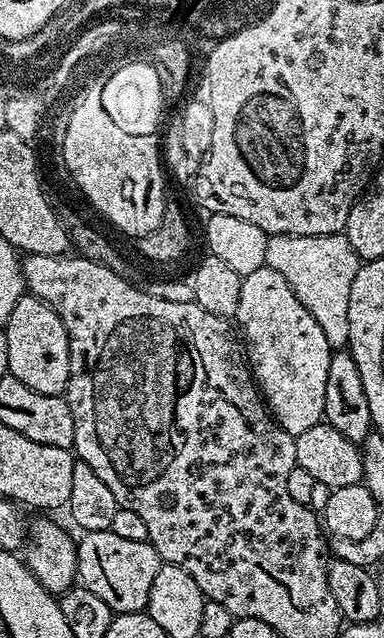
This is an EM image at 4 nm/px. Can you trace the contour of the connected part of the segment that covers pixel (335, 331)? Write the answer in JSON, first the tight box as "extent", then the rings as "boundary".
{"extent":[265,233,359,348],"boundary":[[[344,233],[272,236],[267,241],[265,266],[275,269],[275,273],[283,273],[295,297],[299,297],[307,313],[319,321],[319,329],[323,329],[323,337],[327,337],[330,348],[348,348],[347,301],[351,301],[351,281],[355,281],[359,260]]]}

